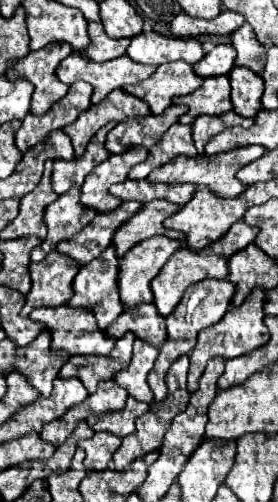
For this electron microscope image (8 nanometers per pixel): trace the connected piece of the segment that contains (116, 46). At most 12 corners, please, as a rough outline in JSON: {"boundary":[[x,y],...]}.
{"boundary":[[100,22],[88,24],[90,62],[124,56],[130,38],[108,38]]}

